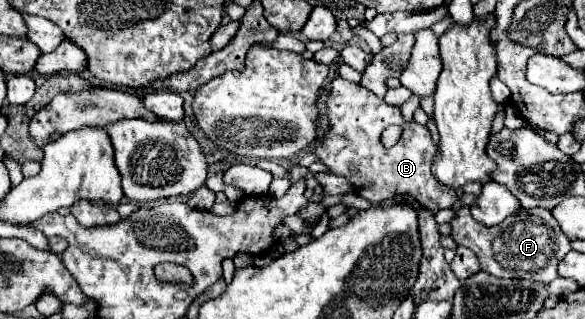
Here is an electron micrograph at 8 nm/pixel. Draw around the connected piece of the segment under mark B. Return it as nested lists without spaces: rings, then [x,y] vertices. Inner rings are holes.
[[[342,77],[332,81],[326,105],[332,129],[326,133],[314,153],[334,175],[346,177],[360,197],[368,199],[370,203],[382,203],[394,195],[412,195],[434,213],[454,205],[456,191],[442,189],[442,185],[432,177],[432,161],[436,159],[438,145],[432,141],[428,127],[406,123],[398,107],[386,105],[384,99],[376,97],[372,91],[344,81]],[[390,125],[402,125],[404,131],[392,149],[384,149],[380,135]]]

